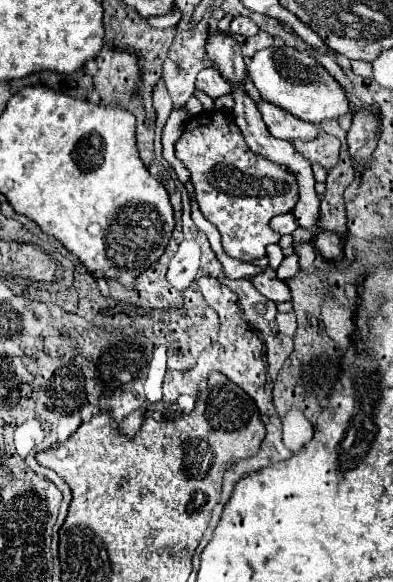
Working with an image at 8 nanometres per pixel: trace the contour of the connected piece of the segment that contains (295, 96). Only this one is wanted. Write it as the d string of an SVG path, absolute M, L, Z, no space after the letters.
M265 48L259 50L249 66L247 66L255 86L261 92L261 98L289 110L293 116L319 124L323 120L339 118L347 112L351 112L351 104L345 96L343 86L325 70L323 64L319 64L309 52L299 52L293 48Z

